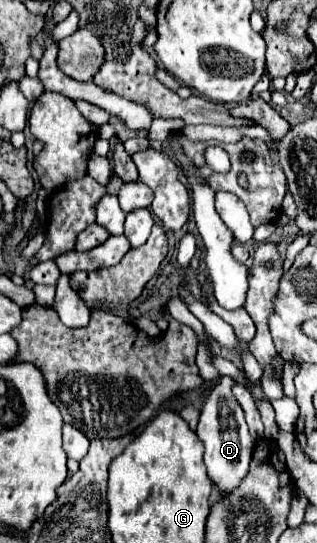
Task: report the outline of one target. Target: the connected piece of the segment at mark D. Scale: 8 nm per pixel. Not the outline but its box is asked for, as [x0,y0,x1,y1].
[196,378,256,496]

